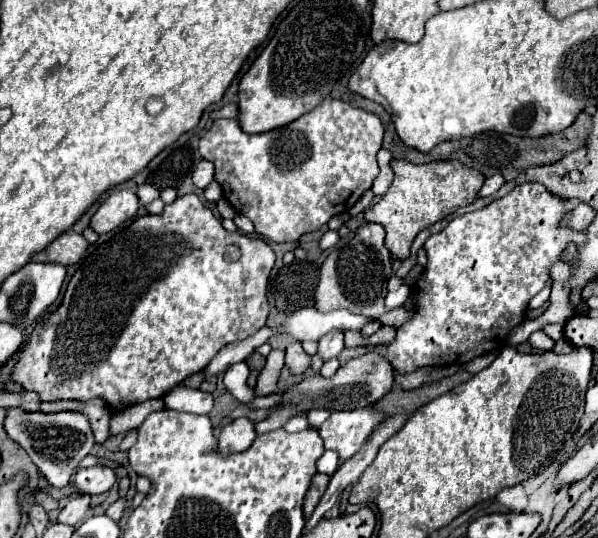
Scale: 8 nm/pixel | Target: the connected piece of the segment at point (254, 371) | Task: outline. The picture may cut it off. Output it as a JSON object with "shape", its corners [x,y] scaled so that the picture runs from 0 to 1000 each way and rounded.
{"shape":[[[421,658],[421,662],[418,662],[411,673],[415,673],[415,684],[418,684],[415,717],[418,717],[418,721],[425,721],[425,717],[428,717],[431,699],[435,699],[435,691],[438,691],[441,677],[445,677],[445,665],[441,665],[441,662],[435,662],[435,658]]]}

